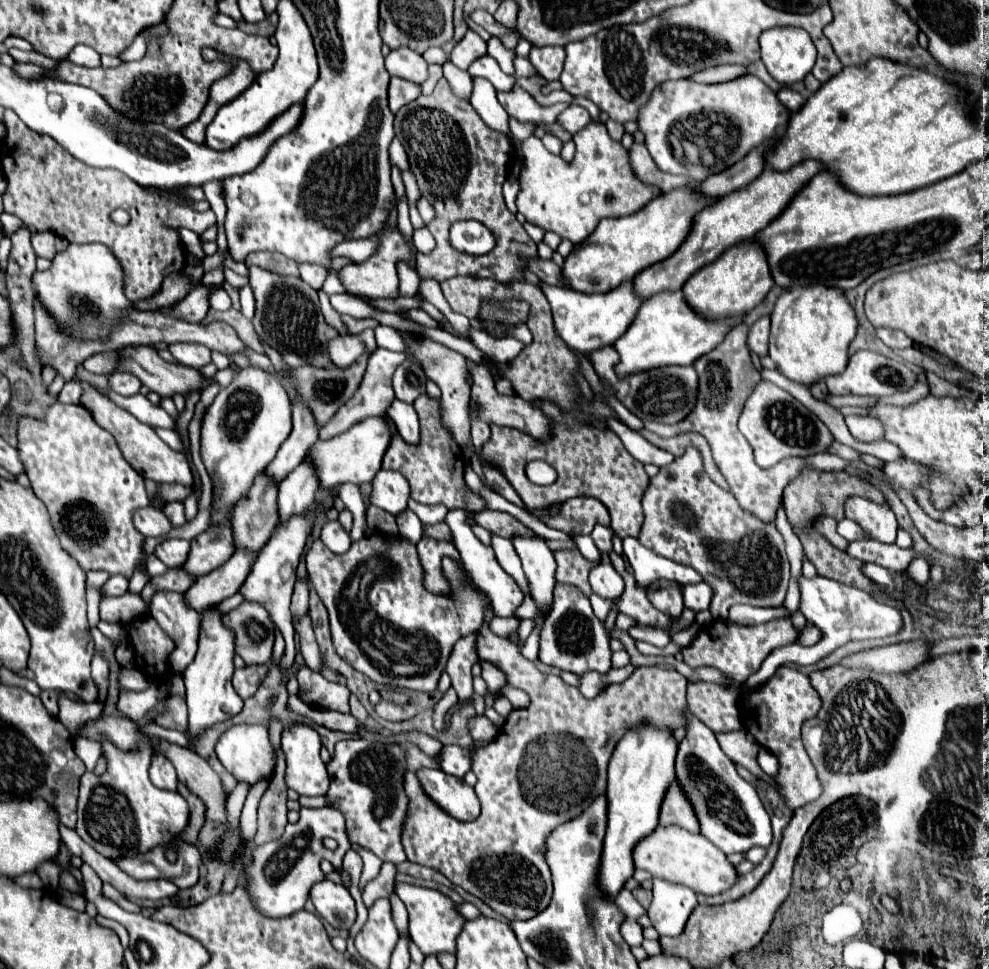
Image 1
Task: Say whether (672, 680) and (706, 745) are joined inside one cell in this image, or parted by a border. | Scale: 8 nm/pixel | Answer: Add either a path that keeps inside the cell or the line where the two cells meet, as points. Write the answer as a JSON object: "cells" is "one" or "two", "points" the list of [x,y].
{"cells":"two","points":[[686,726],[684,711],[688,708],[689,712],[697,720],[703,721],[716,734]]}

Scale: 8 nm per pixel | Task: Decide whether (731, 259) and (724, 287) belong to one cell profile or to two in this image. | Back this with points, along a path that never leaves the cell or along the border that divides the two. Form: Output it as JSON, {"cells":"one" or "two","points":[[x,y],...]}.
{"cells":"one","points":[[719,282]]}

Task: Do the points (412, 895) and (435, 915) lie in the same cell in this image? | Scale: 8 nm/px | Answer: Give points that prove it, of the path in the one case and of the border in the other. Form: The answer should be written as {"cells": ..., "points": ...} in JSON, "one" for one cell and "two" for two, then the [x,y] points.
{"cells":"one","points":[[428,903]]}

